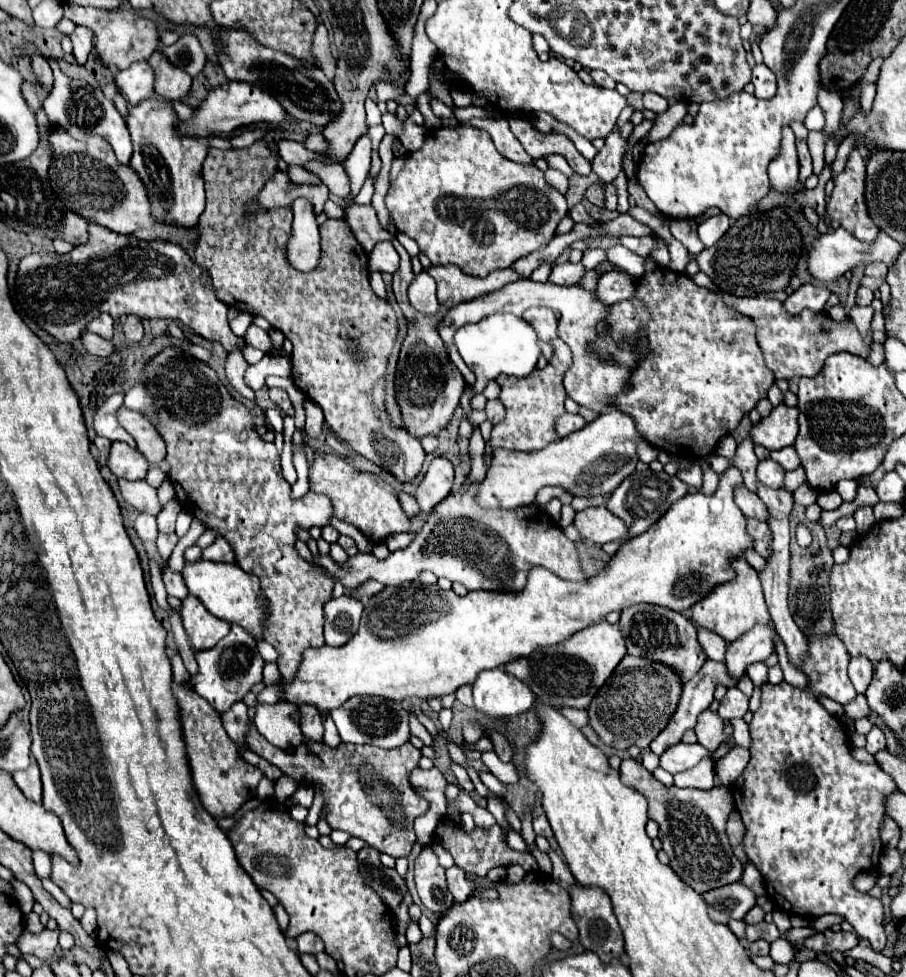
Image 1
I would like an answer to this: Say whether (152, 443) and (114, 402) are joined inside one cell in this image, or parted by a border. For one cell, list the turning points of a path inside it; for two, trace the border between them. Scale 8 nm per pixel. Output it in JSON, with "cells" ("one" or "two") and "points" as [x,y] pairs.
{"cells":"two","points":[[124,406],[117,411],[117,417],[123,429],[133,436],[136,447]]}

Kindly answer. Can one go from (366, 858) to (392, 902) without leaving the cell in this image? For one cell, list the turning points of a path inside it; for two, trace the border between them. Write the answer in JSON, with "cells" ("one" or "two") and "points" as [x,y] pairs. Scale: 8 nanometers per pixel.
{"cells":"one","points":[[378,881]]}

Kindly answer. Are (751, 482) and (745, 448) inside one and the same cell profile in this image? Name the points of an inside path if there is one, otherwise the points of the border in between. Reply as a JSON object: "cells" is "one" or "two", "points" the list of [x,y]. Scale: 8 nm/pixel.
{"cells":"one","points":[[752,473]]}

